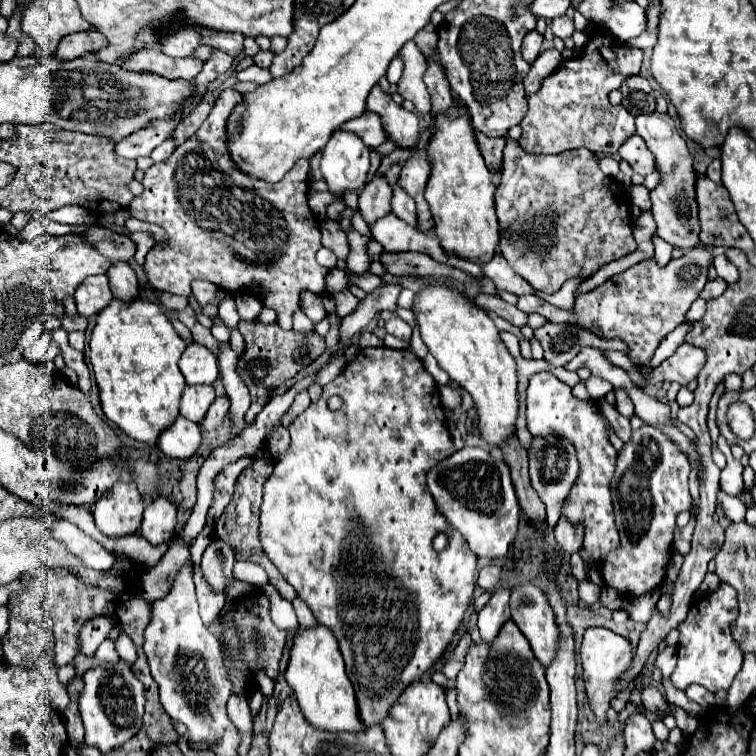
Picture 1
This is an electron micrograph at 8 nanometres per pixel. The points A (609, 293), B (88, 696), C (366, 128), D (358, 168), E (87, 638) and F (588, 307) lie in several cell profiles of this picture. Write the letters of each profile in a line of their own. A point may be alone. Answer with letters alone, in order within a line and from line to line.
A F
B
C
D
E

